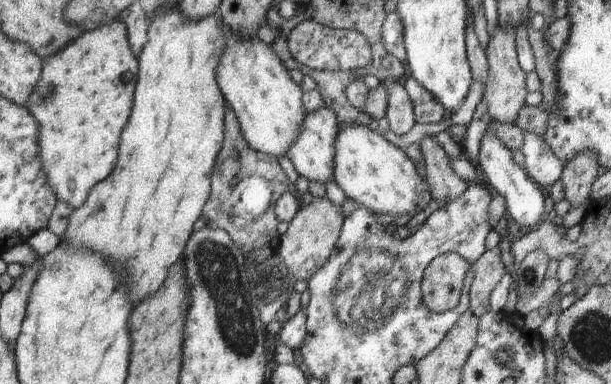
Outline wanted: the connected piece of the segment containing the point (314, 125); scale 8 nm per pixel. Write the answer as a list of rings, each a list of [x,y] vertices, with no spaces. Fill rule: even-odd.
[[[323,105],[316,110],[304,113],[299,133],[286,151],[286,156],[289,157],[289,161],[293,163],[299,175],[303,175],[310,182],[317,182],[323,185],[327,181],[333,180],[334,145],[338,131],[335,112],[327,106]]]

